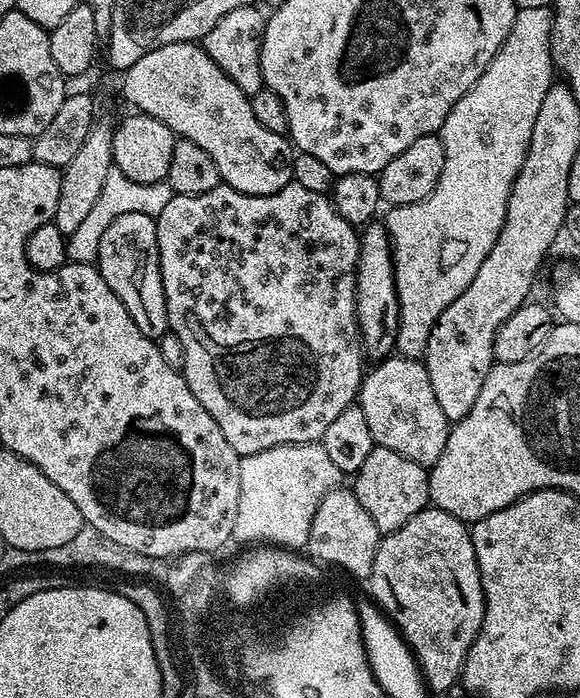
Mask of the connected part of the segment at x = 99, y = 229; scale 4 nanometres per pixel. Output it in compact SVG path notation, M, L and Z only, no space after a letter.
M113 166L110 174L106 174L106 183L102 186L102 194L98 194L98 202L88 211L88 215L78 225L78 230L74 234L67 236L68 259L73 264L91 264L95 265L98 258L98 245L102 243L102 234L106 234L106 226L114 222L114 218L122 214L131 212L141 212L147 216L155 218L162 214L162 209L166 207L166 202L170 202L173 195L172 187L169 184L143 184L134 182L134 178L126 178L122 170Z

